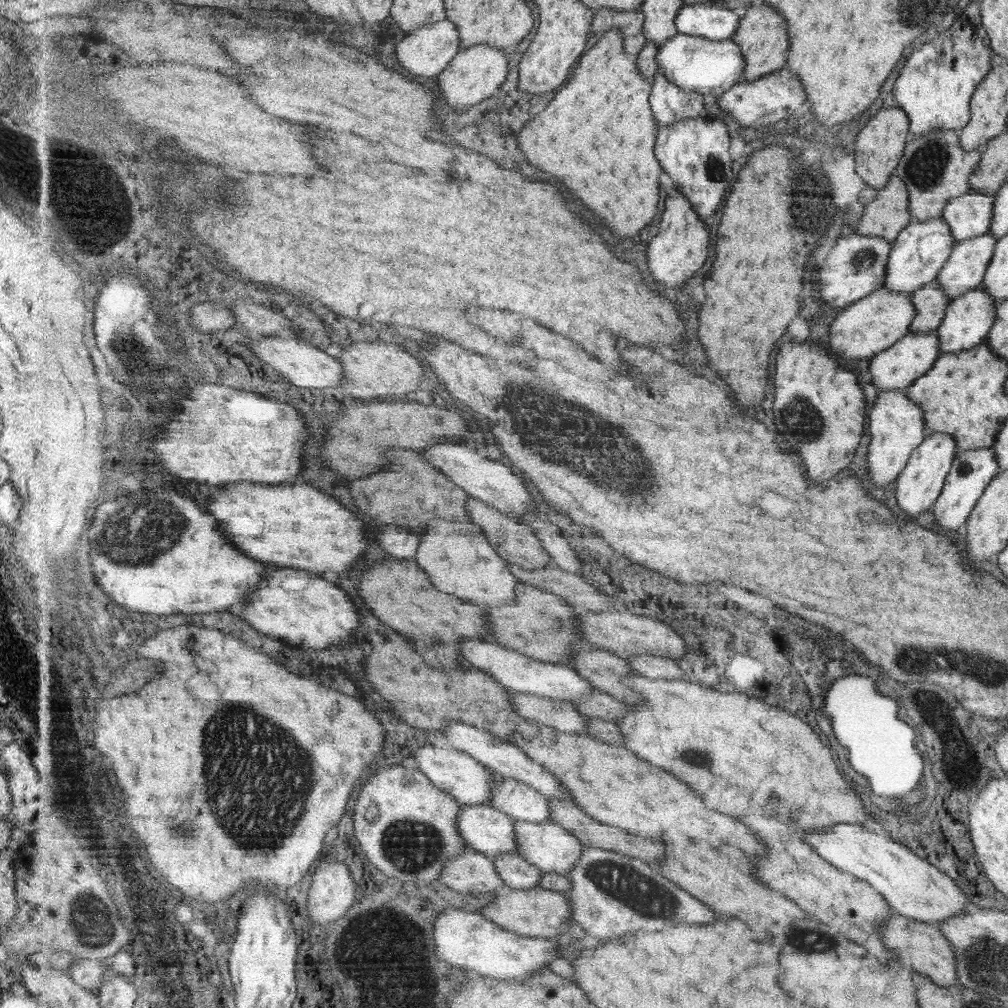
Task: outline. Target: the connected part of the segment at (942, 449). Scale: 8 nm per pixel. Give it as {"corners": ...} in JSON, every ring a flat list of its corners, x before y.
{"corners":[[943,432,925,433,922,443,914,448,913,454,907,459,906,466,895,479,895,500,899,508,907,512,907,516,917,518,921,512,932,508,935,500,942,493,946,476,957,454,956,450,957,444,953,436,943,434]]}

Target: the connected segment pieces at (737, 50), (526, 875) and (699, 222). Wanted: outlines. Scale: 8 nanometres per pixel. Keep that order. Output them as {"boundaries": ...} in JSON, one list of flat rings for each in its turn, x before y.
{"boundaries":[[[679,33,659,49,659,73,685,91,719,98,733,85,744,80,746,58,739,44,733,40,713,41,703,37]],[[507,853,493,858,507,887,513,889,539,888,541,872,535,864,519,853]],[[678,189,673,190,671,196,667,198,667,208,664,209,659,225,658,233,652,238,653,242,649,244,649,250,647,250,649,266,653,276,665,288,675,288,691,280,703,268,703,264,709,258,711,236,703,218,699,218,699,212,695,214,694,205]]]}

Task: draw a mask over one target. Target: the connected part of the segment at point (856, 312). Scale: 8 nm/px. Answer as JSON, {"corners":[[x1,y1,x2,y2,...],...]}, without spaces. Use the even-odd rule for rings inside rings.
{"corners":[[882,287,857,302,847,305,831,324,830,348,839,358,872,359,901,339,917,314,911,294,893,292]]}

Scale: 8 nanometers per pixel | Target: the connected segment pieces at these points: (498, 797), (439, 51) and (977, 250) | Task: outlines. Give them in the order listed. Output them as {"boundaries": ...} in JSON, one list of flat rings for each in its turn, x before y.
{"boundaries":[[[493,771,494,795,490,805,505,812,515,820,540,823,549,820,549,798,533,786,513,777]],[[448,19,435,24,427,24,420,30,411,32,399,44,399,62,403,64,411,75,423,76,423,78,435,78,442,75,446,68,450,66,451,60,459,54,462,48,458,25]],[[985,233,953,244,945,266,938,272,937,285,954,300,981,286,986,268,993,258,997,240]]]}

